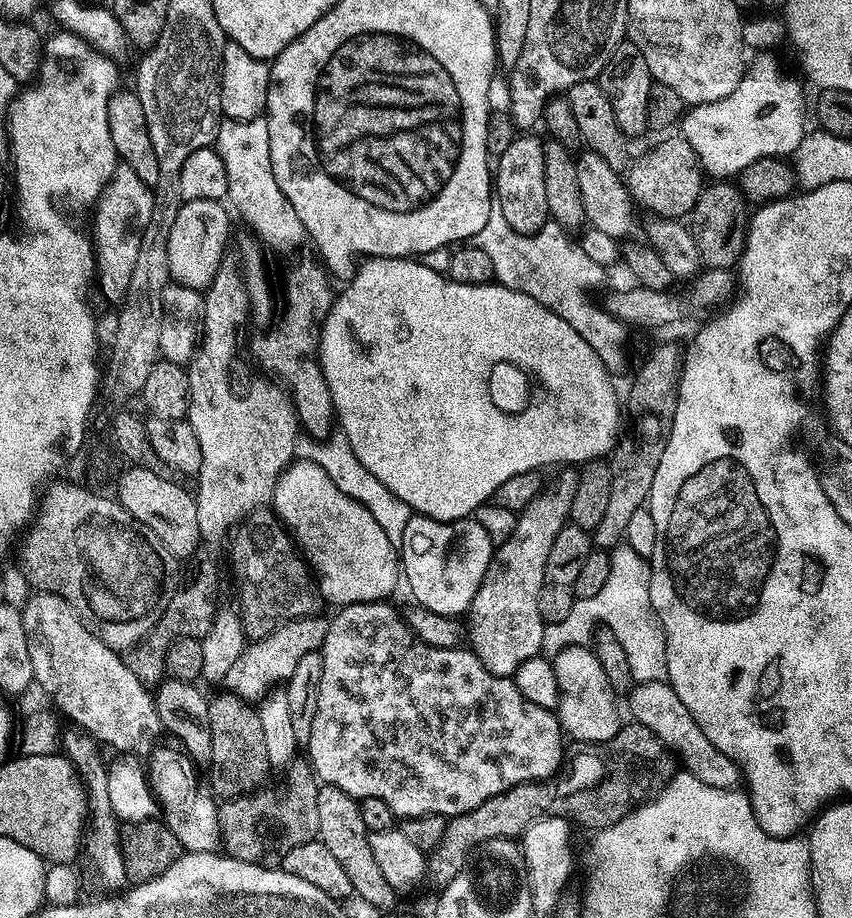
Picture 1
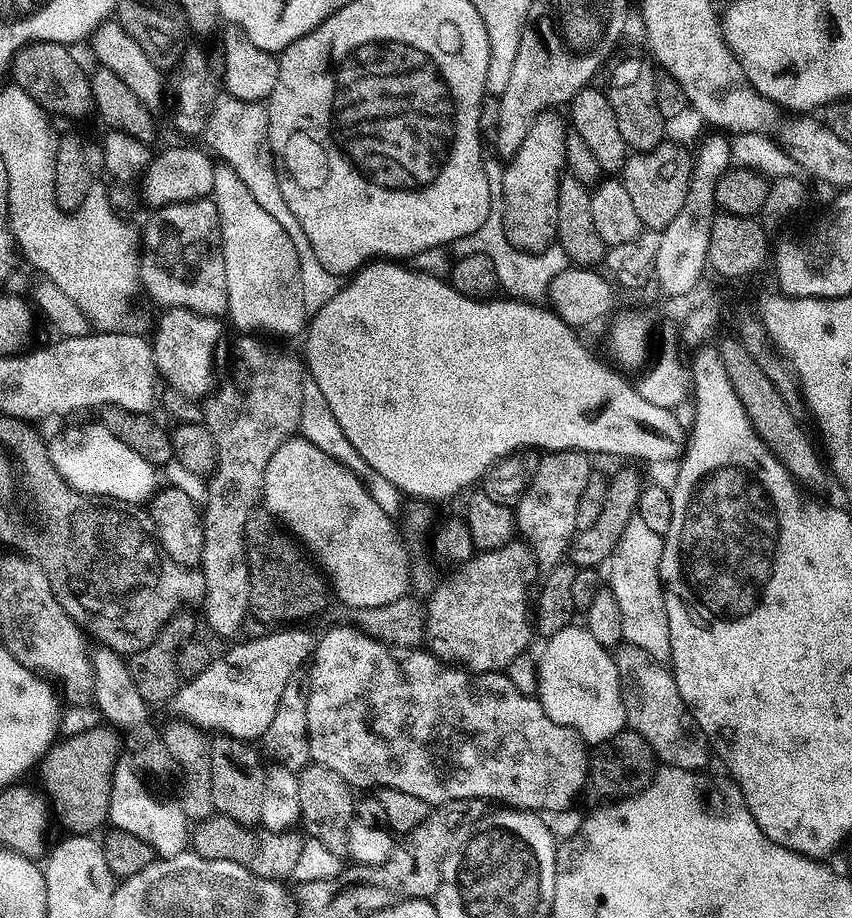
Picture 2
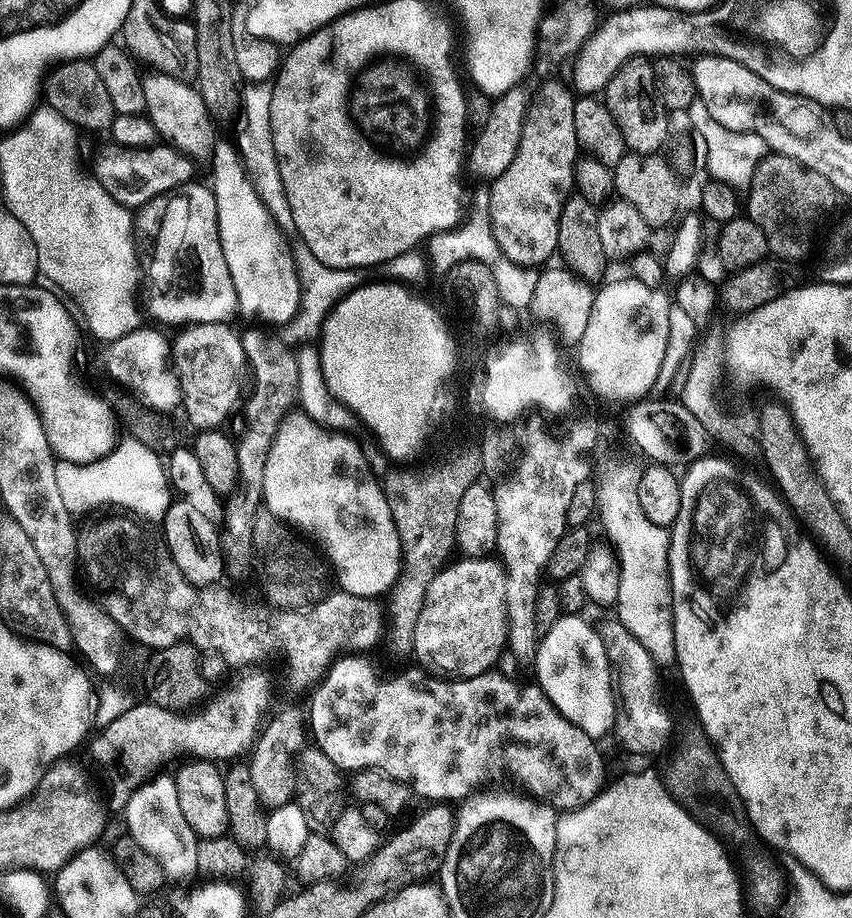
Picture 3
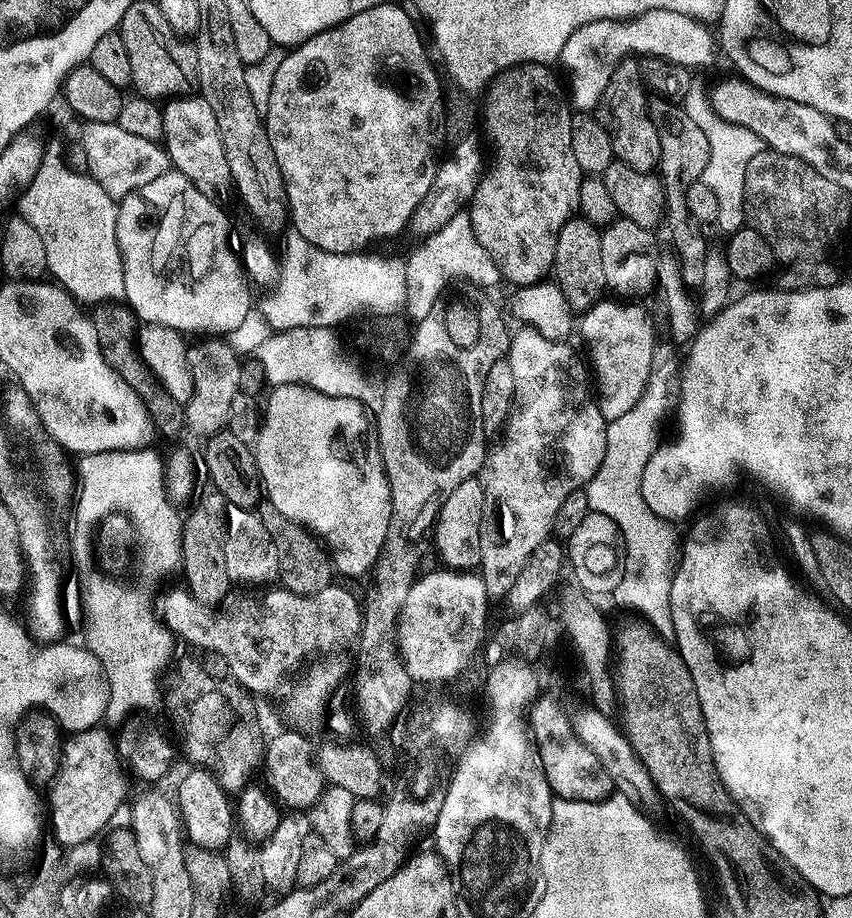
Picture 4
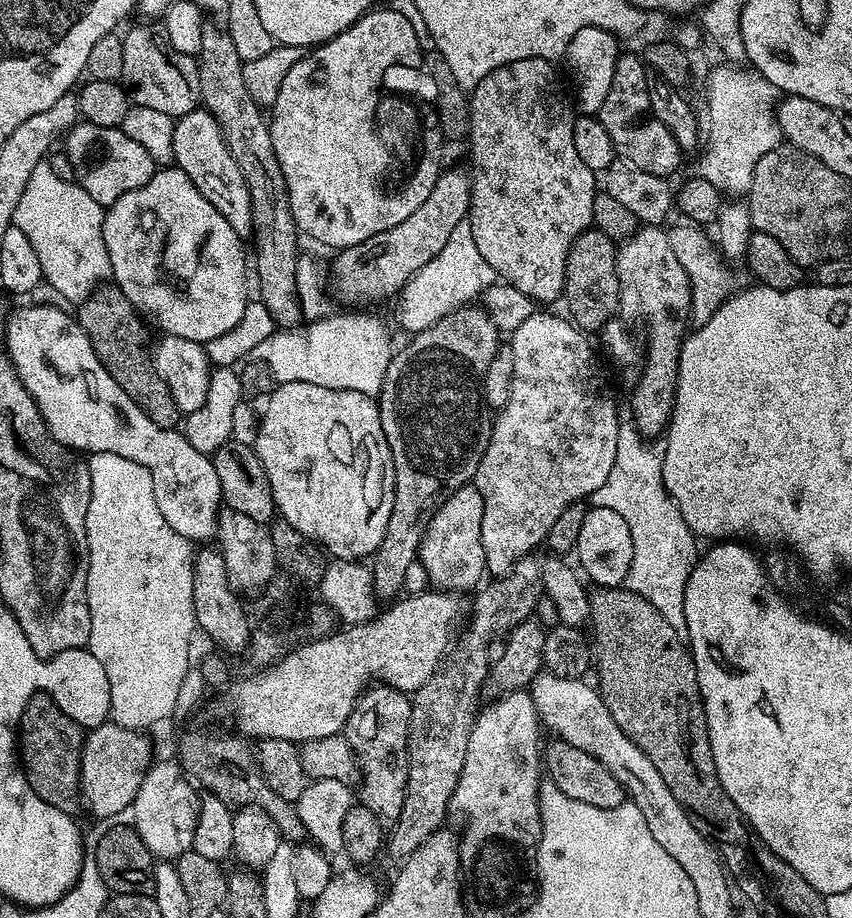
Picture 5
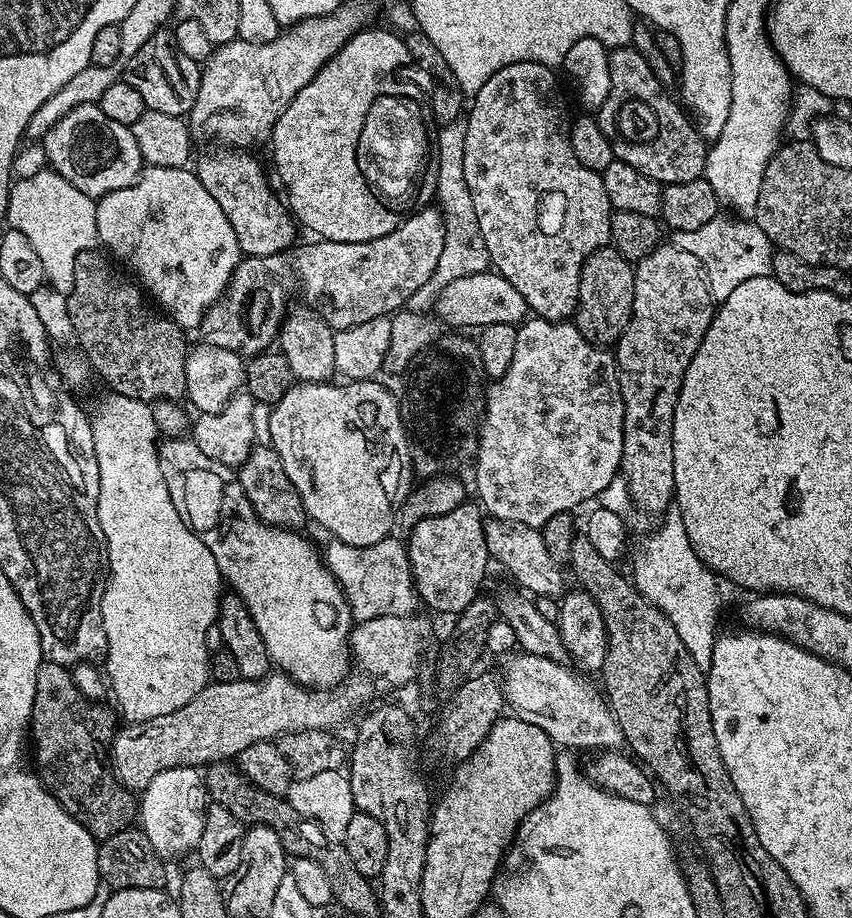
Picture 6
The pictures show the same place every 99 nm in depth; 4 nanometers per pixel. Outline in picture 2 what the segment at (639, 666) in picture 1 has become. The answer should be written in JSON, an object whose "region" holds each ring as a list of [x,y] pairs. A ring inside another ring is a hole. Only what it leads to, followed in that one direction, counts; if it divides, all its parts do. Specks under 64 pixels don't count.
{"region":[[[639,518],[633,519],[622,531],[613,554],[606,563],[607,591],[616,599],[624,640],[656,662],[664,662],[672,655],[668,619],[664,613],[664,589],[660,582],[660,555],[664,549],[661,533],[654,532]]]}

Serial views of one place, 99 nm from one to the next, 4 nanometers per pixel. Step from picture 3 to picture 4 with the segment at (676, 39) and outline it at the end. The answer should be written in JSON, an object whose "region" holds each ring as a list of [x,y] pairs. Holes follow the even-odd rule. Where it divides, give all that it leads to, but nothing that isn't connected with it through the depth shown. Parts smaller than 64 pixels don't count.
{"region":[[[648,10],[644,11],[640,15],[632,16],[630,19],[624,20],[616,20],[616,19],[602,19],[598,22],[590,22],[584,23],[583,26],[579,27],[574,33],[570,34],[570,38],[566,40],[566,45],[560,51],[560,59],[561,65],[564,64],[568,76],[570,78],[570,82],[568,81],[568,97],[569,103],[573,107],[575,111],[587,111],[592,112],[595,111],[600,104],[601,96],[606,90],[606,85],[610,82],[610,77],[614,74],[614,70],[617,69],[618,62],[625,60],[627,58],[633,56],[658,56],[662,58],[666,58],[668,61],[676,62],[678,65],[682,65],[687,69],[696,69],[696,66],[708,66],[715,62],[716,58],[720,56],[719,54],[719,47],[718,47],[718,40],[715,36],[715,33],[712,31],[710,32],[709,28],[711,28],[705,21],[700,21],[698,19],[690,18],[689,15],[680,14],[674,10]]]}

